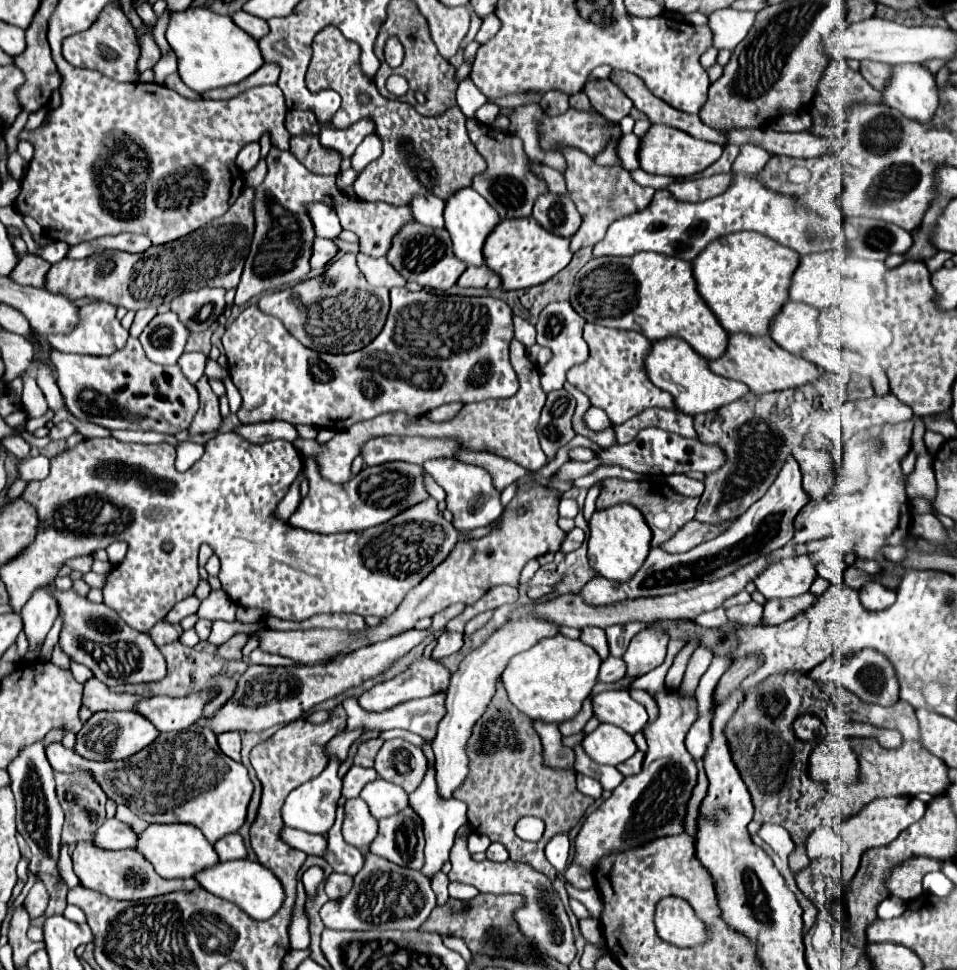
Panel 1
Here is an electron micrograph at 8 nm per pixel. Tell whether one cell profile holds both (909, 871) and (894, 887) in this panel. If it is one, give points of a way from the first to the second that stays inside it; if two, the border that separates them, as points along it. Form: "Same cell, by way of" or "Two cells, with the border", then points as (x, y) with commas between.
Same cell, by way of (894, 885)

